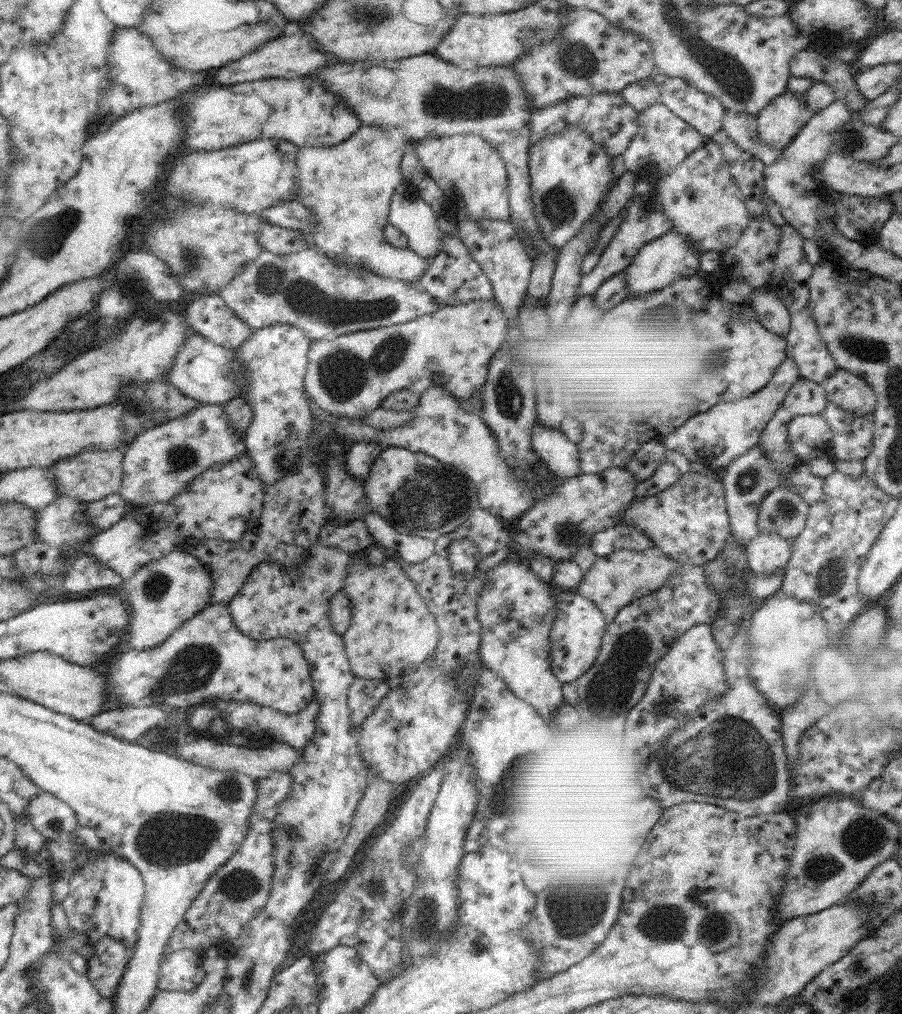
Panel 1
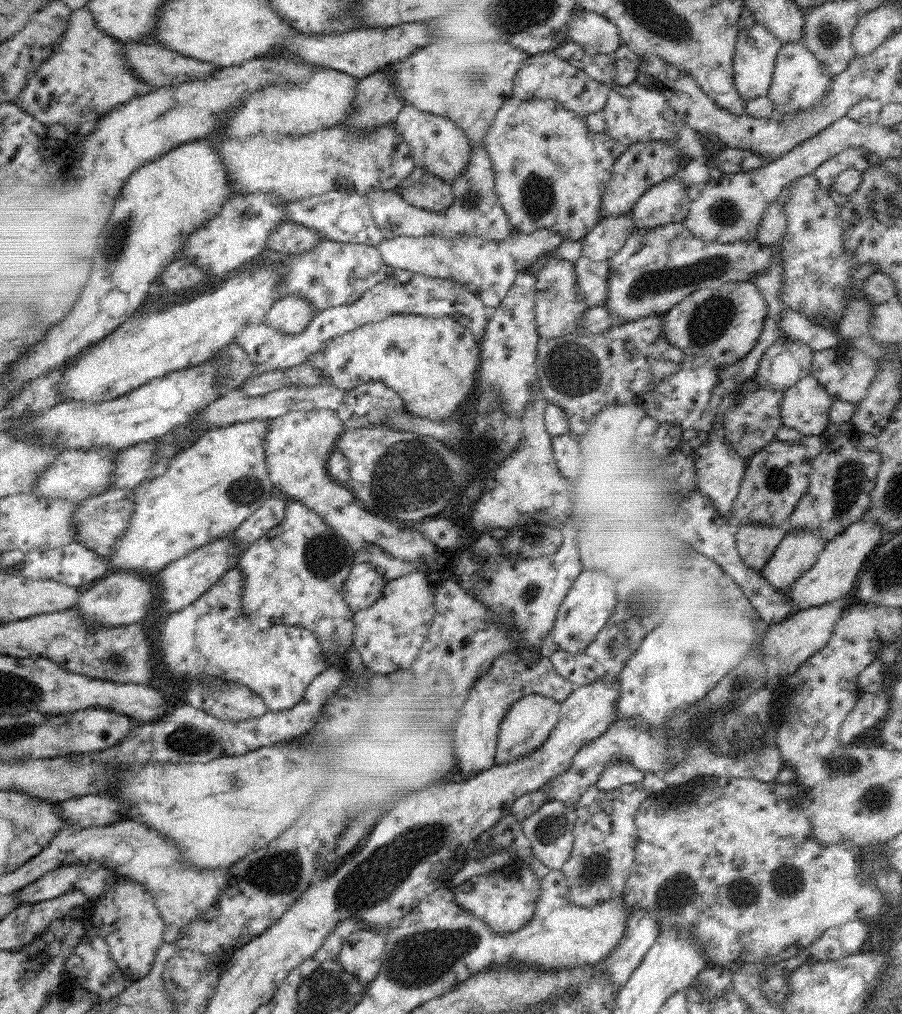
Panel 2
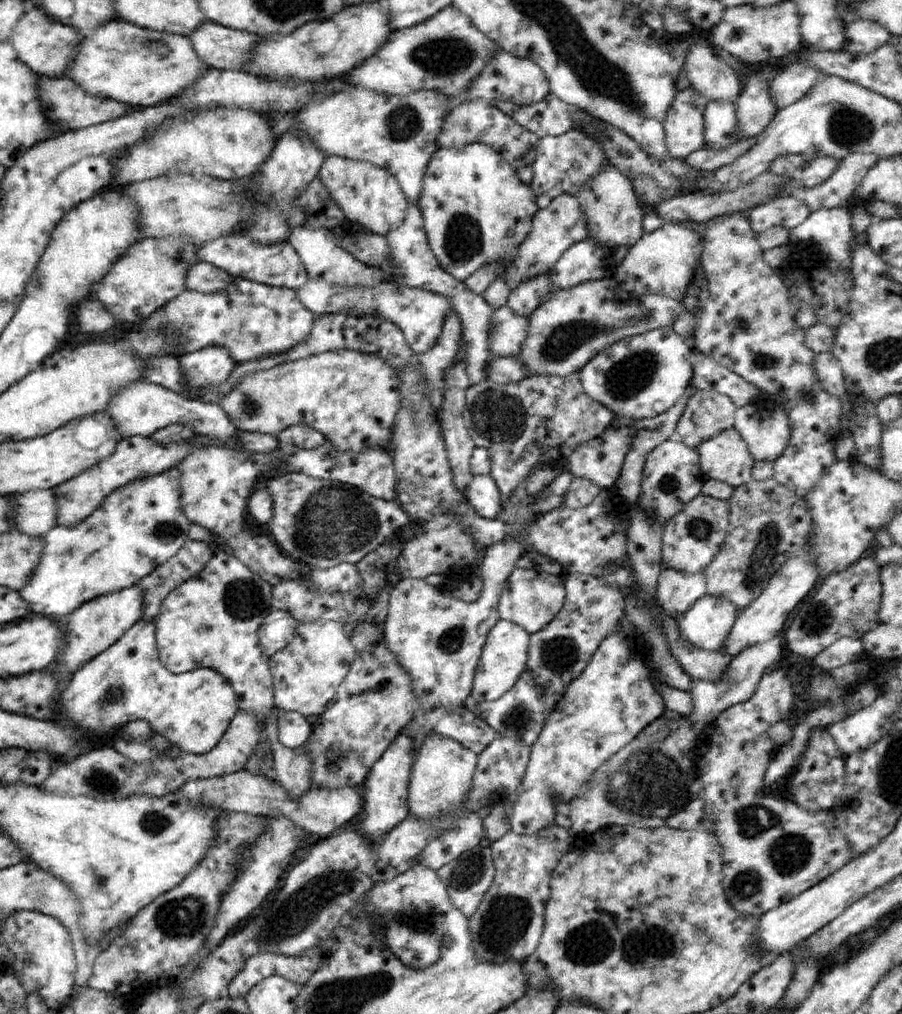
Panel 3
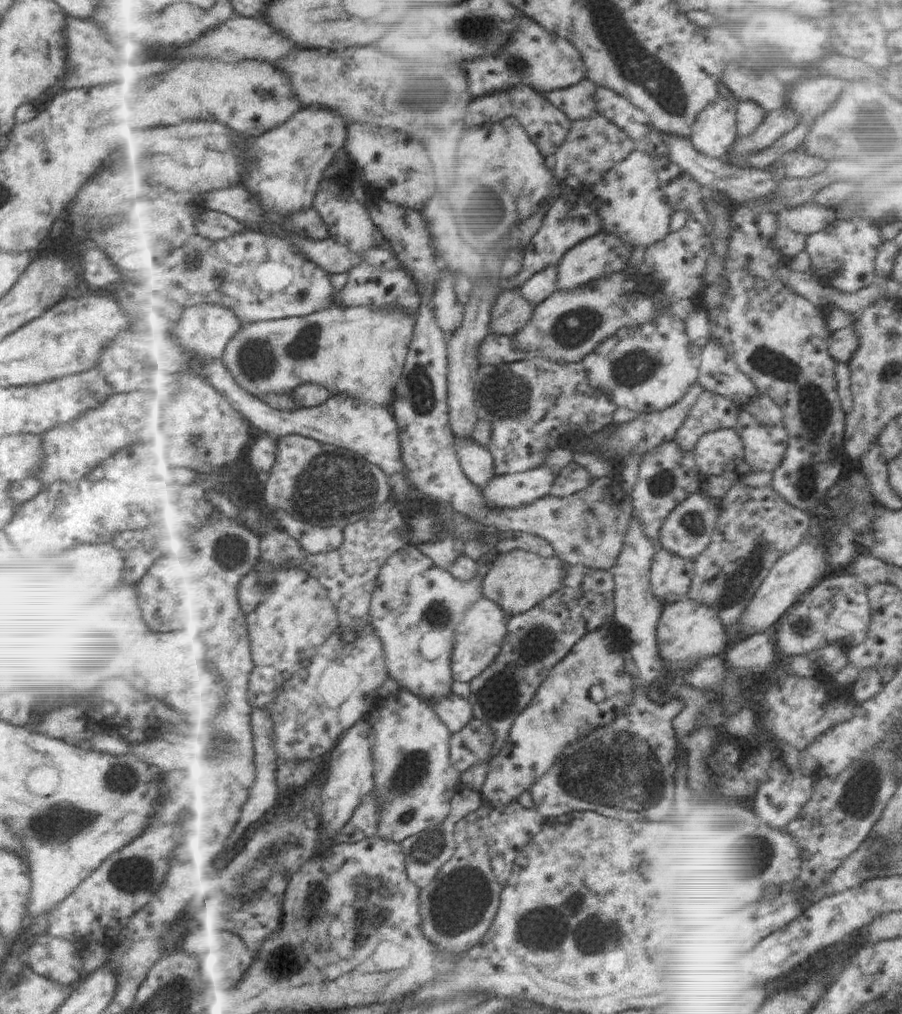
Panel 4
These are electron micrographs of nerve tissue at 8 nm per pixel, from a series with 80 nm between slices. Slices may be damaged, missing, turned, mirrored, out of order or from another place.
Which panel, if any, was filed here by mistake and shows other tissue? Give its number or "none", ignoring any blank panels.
none

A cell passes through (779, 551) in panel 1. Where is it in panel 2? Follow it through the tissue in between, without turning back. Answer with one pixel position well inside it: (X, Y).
(756, 544)

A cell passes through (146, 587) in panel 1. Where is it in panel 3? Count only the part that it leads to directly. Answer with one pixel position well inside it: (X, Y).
(98, 626)

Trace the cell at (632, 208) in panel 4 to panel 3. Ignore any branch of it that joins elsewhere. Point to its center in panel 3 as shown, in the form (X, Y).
(614, 218)

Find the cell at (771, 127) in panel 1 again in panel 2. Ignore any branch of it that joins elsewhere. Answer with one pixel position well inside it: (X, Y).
(756, 51)

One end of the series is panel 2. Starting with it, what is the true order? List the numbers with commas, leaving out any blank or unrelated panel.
2, 3, 4, 1

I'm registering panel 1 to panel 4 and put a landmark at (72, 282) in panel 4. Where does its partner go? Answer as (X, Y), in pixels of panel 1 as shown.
(154, 297)

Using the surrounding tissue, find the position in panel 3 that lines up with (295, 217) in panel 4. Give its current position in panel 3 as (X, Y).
(270, 259)

